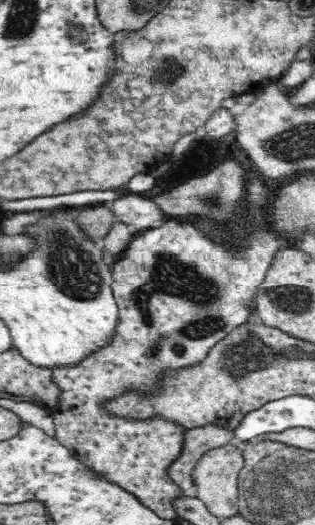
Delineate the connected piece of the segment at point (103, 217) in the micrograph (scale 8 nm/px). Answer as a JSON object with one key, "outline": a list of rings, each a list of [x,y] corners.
{"outline":[[[98,204],[88,208],[88,210],[78,210],[76,223],[90,241],[101,243],[112,229],[112,225],[116,223],[116,218],[107,205]]]}

